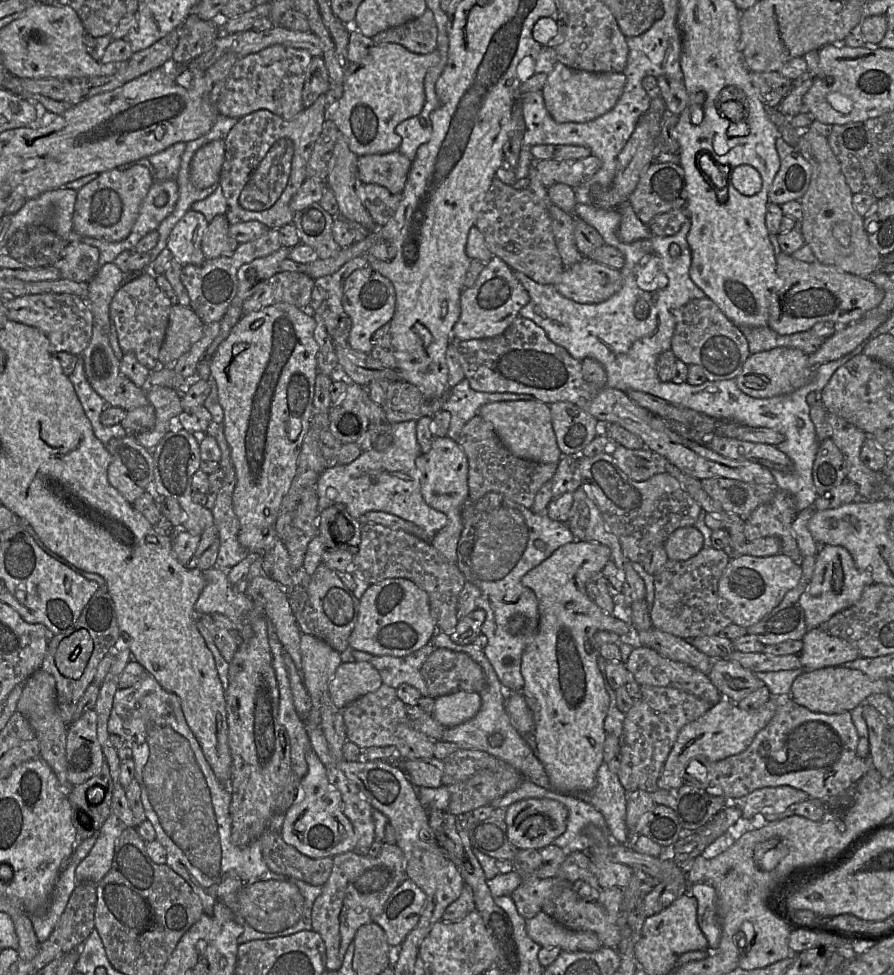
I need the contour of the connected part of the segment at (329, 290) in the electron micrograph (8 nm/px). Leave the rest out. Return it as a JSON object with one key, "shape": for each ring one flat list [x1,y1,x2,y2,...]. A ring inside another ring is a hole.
{"shape":[[361,255,345,263,332,275,314,281,310,307,324,321,334,346,348,345,352,321,344,311,342,296,346,279,357,269,368,266,368,257]]}

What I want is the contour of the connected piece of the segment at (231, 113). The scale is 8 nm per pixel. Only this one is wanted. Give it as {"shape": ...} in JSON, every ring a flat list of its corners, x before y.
{"shape":[[279,44,240,58,228,74,219,95,216,104,219,114,239,120,252,112,266,109,291,120,304,110,302,90,312,59,313,56,305,49]]}

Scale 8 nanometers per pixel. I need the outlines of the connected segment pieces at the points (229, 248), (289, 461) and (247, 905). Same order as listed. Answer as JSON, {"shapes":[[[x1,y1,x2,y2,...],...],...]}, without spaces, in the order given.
{"shapes":[[[216,215,209,222,202,237,202,252,206,259,231,255,239,243,229,234,230,223,226,215]],[[292,304,267,306,244,314,209,359,211,378,216,382,224,412,224,436,236,473,233,508,240,524,238,540,250,553,260,556,278,538,275,523,281,502,296,475,302,443,314,414,318,352,315,327,314,318]],[[147,674,145,678,129,688,118,688,114,695,107,729,109,734,117,734,121,736,122,739,131,743,132,758,135,763,135,779,141,787,141,801,146,819,152,823,153,828,155,829,155,839,157,839,166,850,166,864,183,877,193,891,200,897,204,913,211,915,213,913,214,905,217,902,222,902,229,907,233,913,234,920,244,928,243,933,238,937,239,945,251,940,271,939,288,936,303,930,312,930,312,907,316,898,321,894,322,887,311,885,302,880,278,874,270,870,262,857,262,844,260,838,244,847,236,846,231,842,231,816,229,812,231,791,228,786,225,786,217,779,207,762,198,740,186,722,180,699,176,694,165,690,151,674]]]}

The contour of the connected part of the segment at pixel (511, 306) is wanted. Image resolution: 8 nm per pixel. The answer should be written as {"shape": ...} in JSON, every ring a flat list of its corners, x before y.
{"shape":[[493,256,475,284,464,289,461,294,461,314,453,328,453,338,456,341,466,341,498,336,520,316,520,310,529,302,530,296,514,271,500,257]]}

